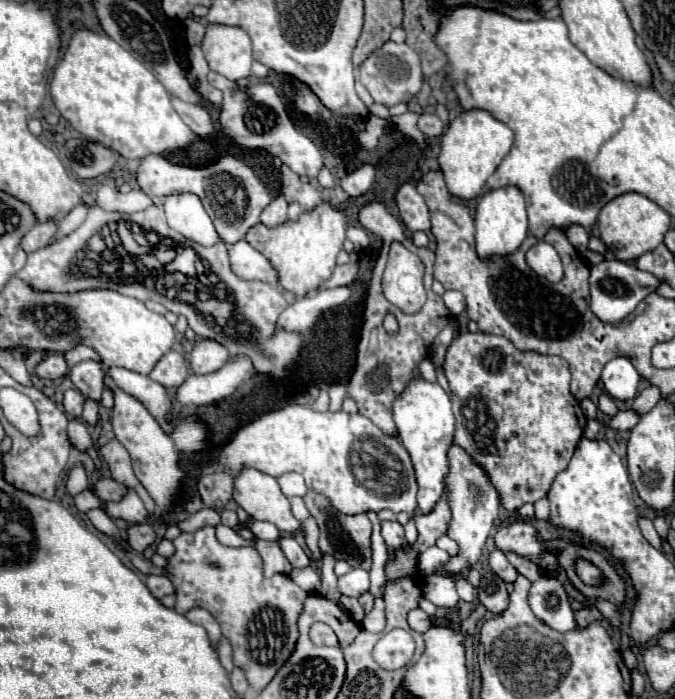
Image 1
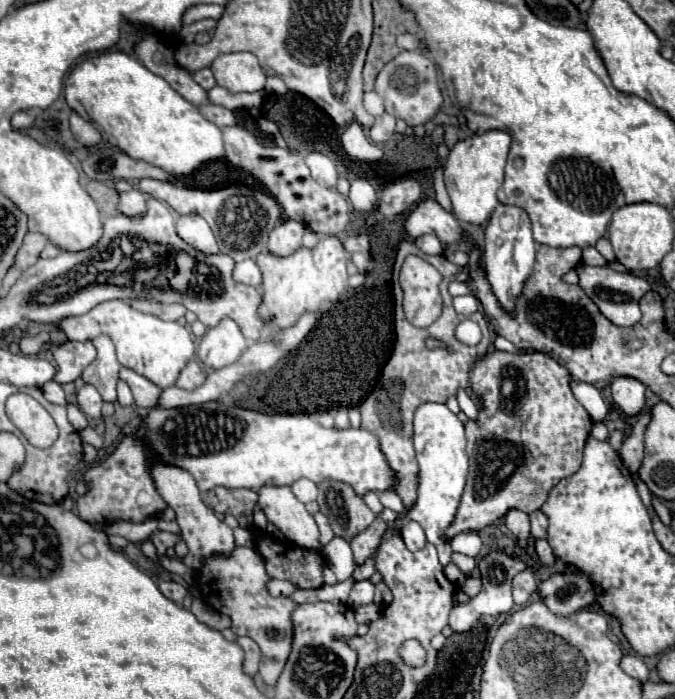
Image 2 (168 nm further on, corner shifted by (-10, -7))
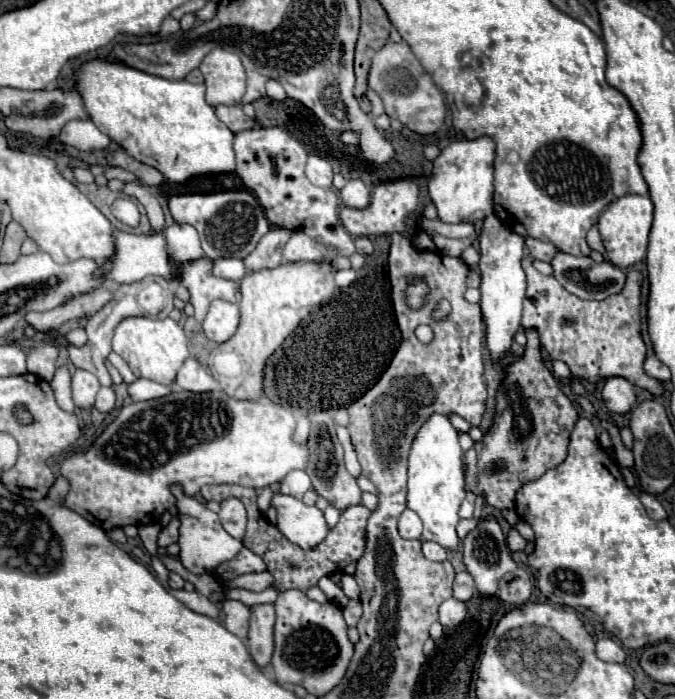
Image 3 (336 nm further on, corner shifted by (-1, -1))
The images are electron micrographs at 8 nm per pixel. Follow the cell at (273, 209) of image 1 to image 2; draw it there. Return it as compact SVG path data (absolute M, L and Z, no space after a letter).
M286 220L278 224L268 240L268 252L274 256L290 256L302 246L304 236L304 224Z

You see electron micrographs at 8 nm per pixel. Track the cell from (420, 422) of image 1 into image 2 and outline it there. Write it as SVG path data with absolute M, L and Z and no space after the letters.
M428 402L420 406L414 416L414 448L420 466L420 482L418 482L418 500L414 508L408 512L408 516L410 520L416 520L424 528L428 542L434 544L438 550L440 564L446 566L452 556L450 548L452 538L446 538L444 530L454 522L468 474L464 426L458 420L458 416L448 410L446 404Z

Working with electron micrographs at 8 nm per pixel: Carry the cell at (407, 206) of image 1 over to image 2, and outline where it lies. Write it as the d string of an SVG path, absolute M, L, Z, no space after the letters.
M422 200L410 212L404 226L412 238L418 238L422 234L432 234L442 244L458 244L466 240L464 228L458 224L458 220L452 214L442 210L436 200Z

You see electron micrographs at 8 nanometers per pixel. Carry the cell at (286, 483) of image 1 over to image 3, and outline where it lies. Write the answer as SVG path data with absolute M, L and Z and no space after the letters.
M293 470L289 472L281 484L279 484L279 490L283 494L289 494L289 496L295 496L295 498L303 498L303 494L311 488L311 480L309 476L303 472L303 470Z

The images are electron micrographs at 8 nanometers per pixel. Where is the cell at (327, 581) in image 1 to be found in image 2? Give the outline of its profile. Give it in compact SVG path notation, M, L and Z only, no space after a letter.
M334 536L324 548L322 548L324 558L328 558L328 566L332 568L332 572L336 574L336 578L340 582L348 580L356 568L354 558L352 558L352 550L346 538L342 536Z

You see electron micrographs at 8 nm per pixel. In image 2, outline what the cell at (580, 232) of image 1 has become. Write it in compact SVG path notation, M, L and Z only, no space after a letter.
M592 246L582 252L582 262L588 264L588 266L606 266L608 264L606 258L602 258L602 254L596 248L592 248Z

